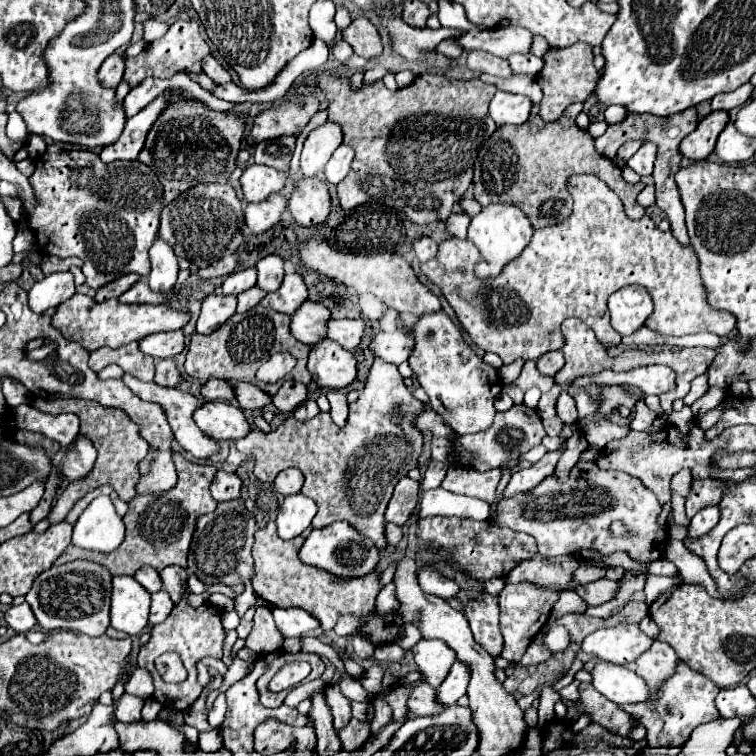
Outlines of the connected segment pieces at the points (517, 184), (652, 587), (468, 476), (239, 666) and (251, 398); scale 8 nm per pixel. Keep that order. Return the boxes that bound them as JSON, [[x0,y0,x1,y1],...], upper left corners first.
[[473,102,645,230],[645,576,681,604],[441,466,501,510],[207,658,251,712],[233,382,271,410]]

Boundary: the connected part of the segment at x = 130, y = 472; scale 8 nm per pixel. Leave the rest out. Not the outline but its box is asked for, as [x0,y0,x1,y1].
[33,398,149,524]

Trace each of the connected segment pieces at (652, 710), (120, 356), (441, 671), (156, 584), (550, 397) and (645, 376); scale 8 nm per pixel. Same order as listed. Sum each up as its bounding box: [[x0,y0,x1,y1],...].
[[619,660,719,746],[89,341,155,382],[411,640,455,688],[135,566,163,592],[539,384,563,420],[569,364,675,396]]

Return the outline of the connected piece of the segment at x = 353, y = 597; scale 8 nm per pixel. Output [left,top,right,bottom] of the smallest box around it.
[253,522,401,642]

